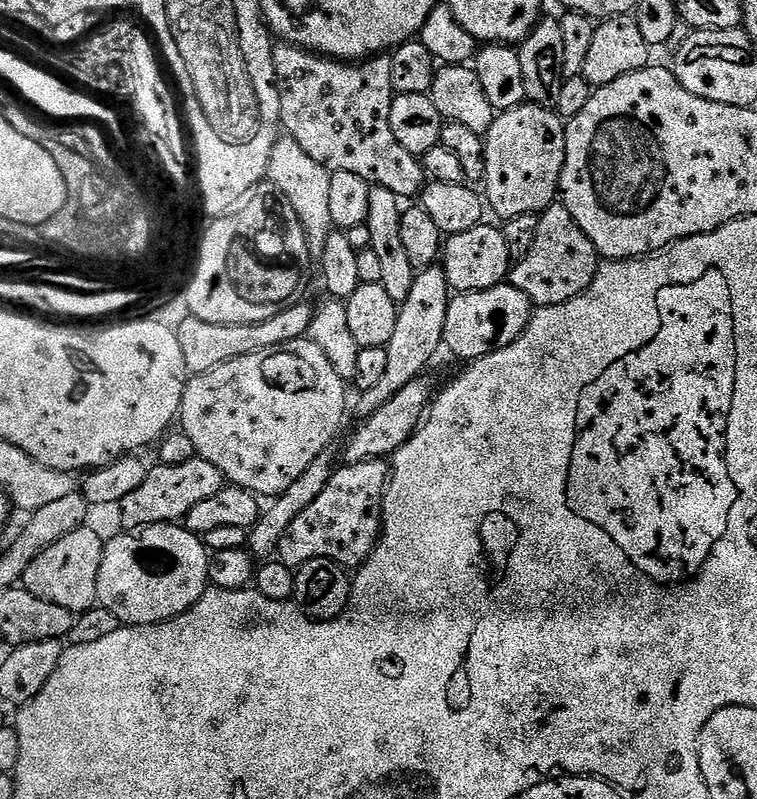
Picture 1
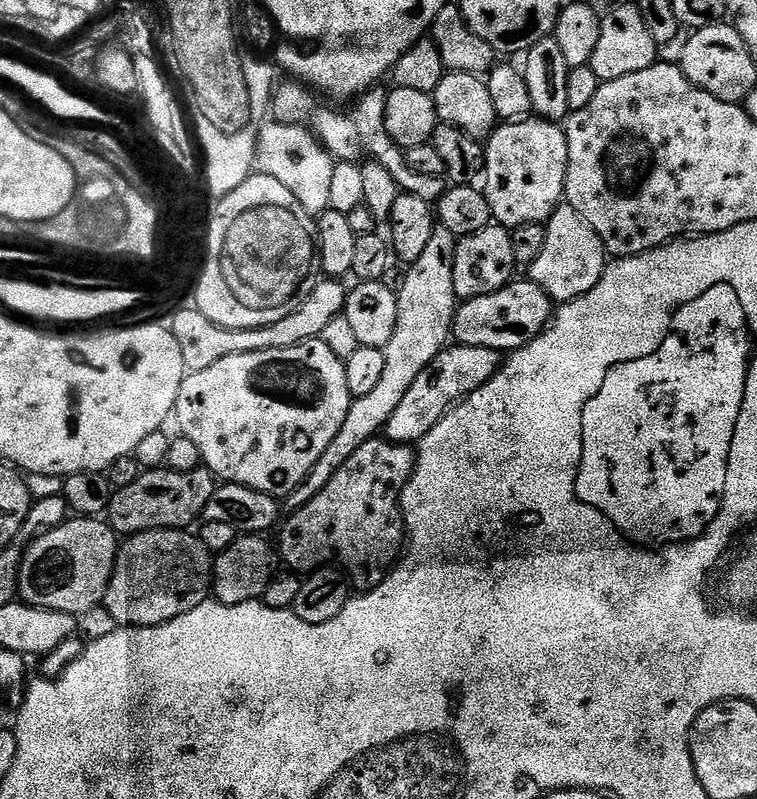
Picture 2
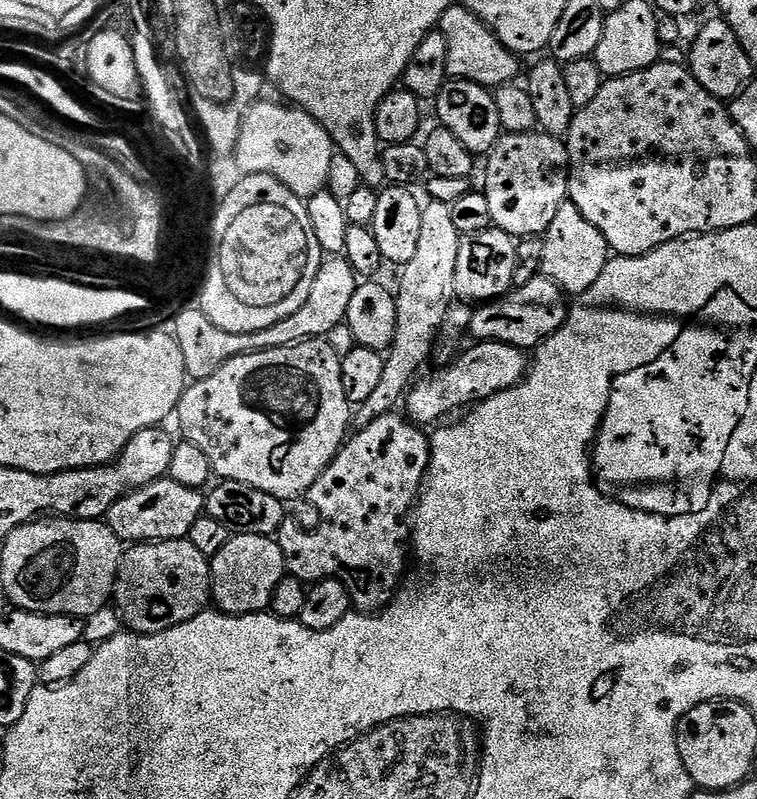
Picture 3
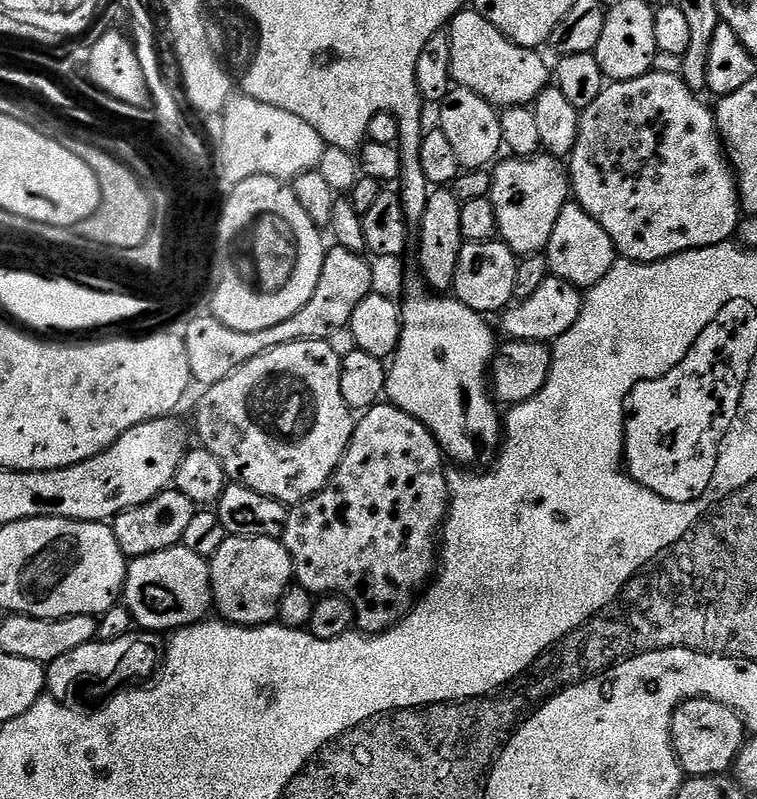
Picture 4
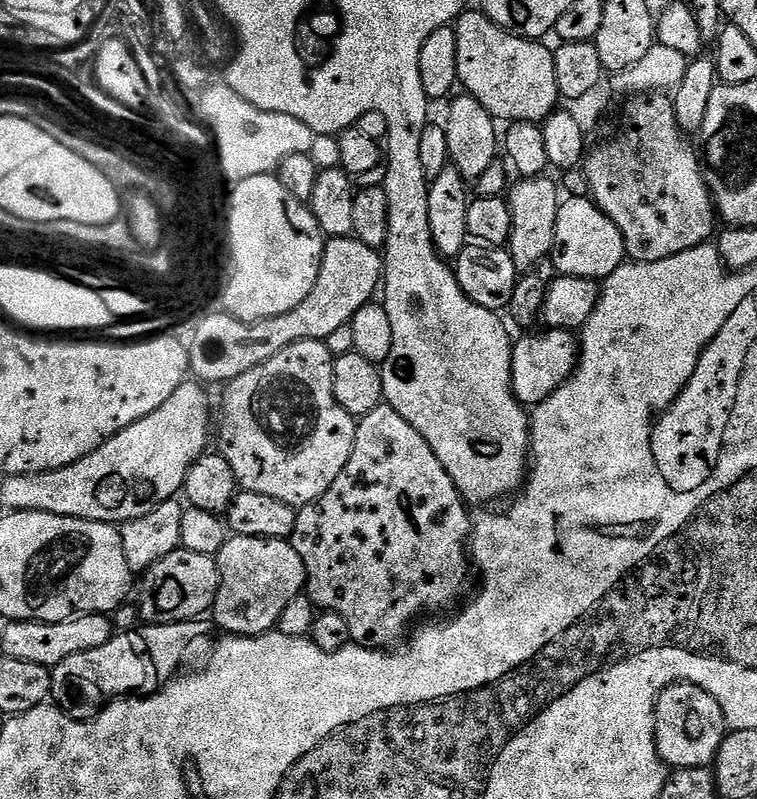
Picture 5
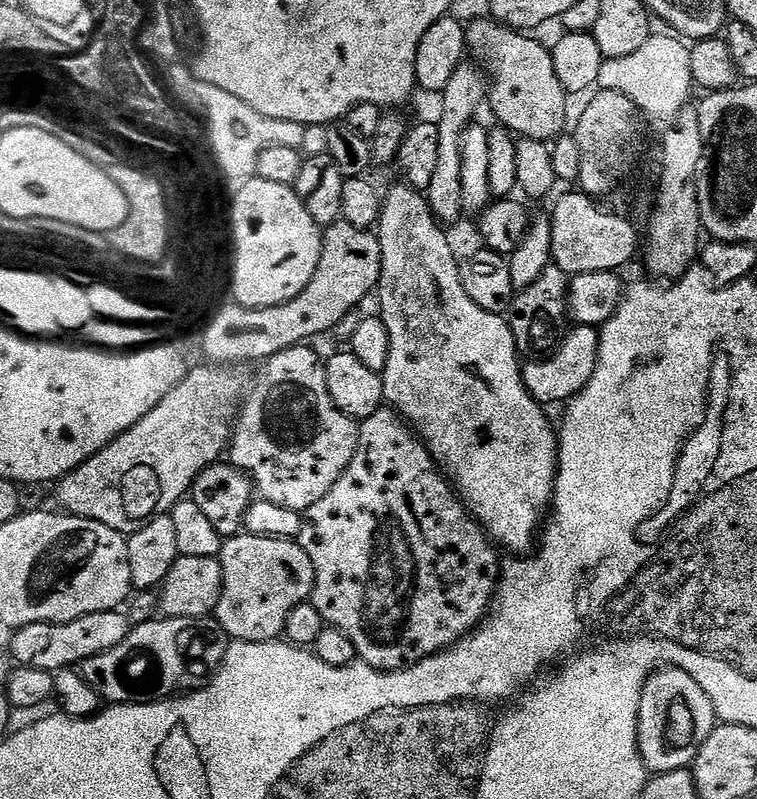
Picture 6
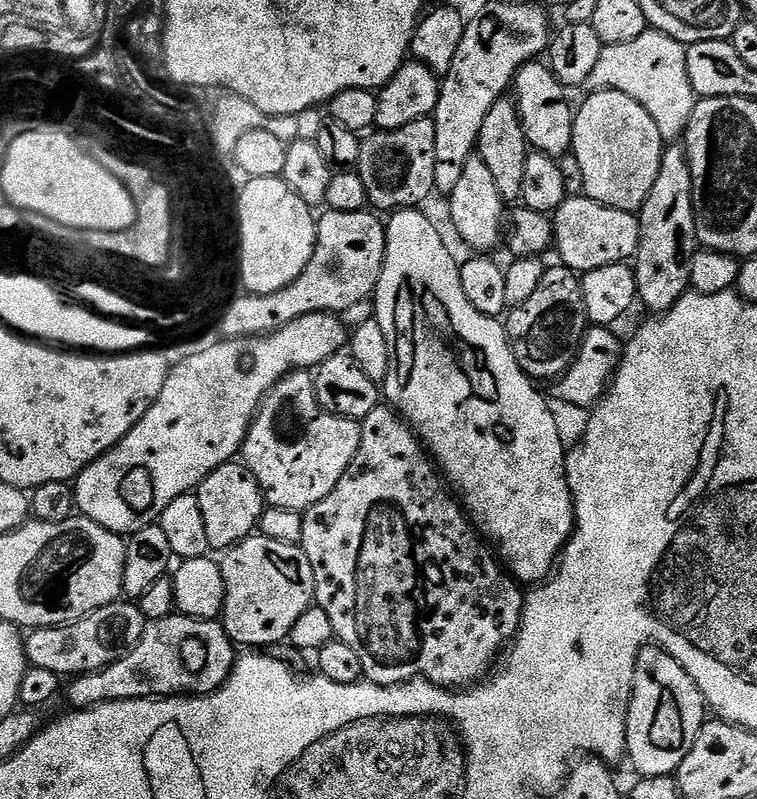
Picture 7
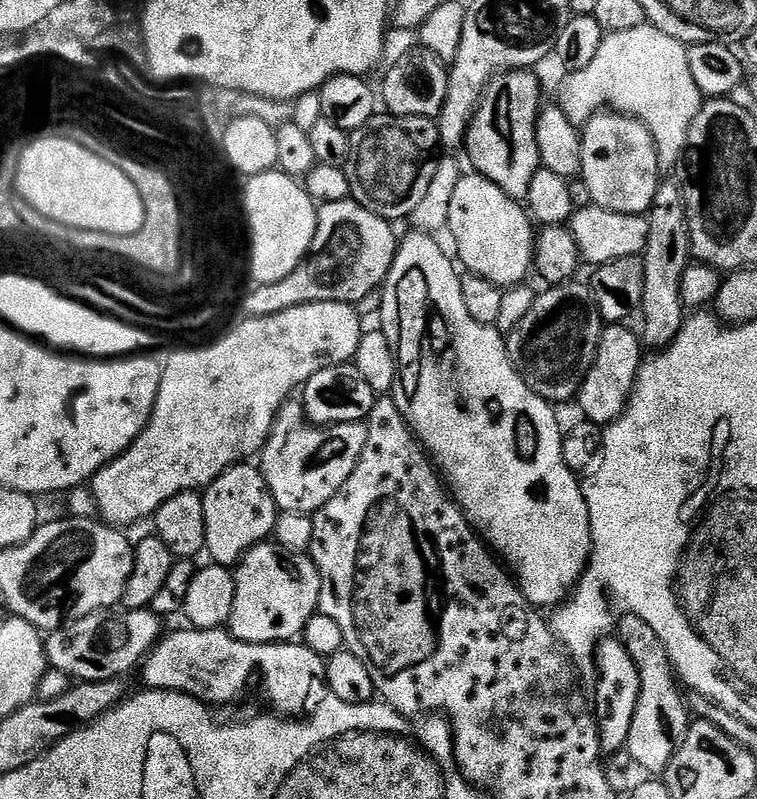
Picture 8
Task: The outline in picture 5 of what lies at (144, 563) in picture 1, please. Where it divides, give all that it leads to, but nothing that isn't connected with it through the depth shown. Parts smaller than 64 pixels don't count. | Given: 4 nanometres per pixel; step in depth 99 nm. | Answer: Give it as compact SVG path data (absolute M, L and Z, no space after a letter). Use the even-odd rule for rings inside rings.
M177 550L174 554L166 554L162 562L150 566L141 580L144 580L138 584L141 621L144 624L181 624L207 617L211 613L220 585L220 571L211 556Z

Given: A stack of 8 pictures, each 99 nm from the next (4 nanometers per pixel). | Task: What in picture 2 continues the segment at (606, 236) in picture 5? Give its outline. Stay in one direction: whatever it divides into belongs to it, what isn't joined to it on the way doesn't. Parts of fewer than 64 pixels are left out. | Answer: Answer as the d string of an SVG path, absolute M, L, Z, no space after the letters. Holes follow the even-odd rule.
M566 202L554 210L546 222L546 242L542 242L542 254L534 258L530 279L553 302L567 302L585 296L602 278L606 267L606 249L595 230Z

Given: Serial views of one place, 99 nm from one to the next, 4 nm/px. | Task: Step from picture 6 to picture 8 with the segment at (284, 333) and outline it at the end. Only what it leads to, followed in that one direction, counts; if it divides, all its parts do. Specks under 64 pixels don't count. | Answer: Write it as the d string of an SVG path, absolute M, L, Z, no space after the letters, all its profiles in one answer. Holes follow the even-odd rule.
M346 199L342 202L330 202L321 204L316 210L316 229L314 230L314 242L308 253L304 255L304 261L296 267L282 282L273 284L256 284L253 292L243 297L242 308L249 317L273 316L282 310L295 308L297 304L331 304L356 305L359 300L366 298L366 294L377 291L388 278L388 272L396 257L398 247L398 235L389 221L384 220L378 214L370 214L359 202L354 199Z

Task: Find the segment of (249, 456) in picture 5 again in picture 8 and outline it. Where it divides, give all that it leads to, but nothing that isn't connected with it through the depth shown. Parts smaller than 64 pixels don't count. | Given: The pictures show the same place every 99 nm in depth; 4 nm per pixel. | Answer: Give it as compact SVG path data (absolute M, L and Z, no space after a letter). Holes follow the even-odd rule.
M289 402L280 407L276 421L272 423L272 432L258 456L258 467L264 475L268 493L274 498L280 512L306 512L315 514L319 508L326 506L334 494L354 474L358 458L362 458L362 446L366 446L367 423L330 424L313 426L304 414L304 405L300 402Z

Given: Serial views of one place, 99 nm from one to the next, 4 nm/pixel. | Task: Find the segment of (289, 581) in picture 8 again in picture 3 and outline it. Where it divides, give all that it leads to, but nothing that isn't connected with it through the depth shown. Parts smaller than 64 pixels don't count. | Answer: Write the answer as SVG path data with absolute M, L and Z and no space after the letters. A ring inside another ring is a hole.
M234 534L218 550L216 556L211 557L212 565L212 598L211 603L221 612L228 612L232 616L245 616L251 612L267 612L271 609L274 590L278 590L278 582L284 575L284 555L280 549L279 539L258 534Z

